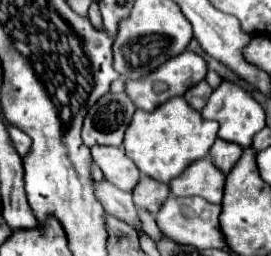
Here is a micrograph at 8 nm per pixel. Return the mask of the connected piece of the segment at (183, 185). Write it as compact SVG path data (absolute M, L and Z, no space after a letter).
M208 157L194 161L182 175L170 181L174 197L202 197L208 203L220 203L224 191L224 175Z

